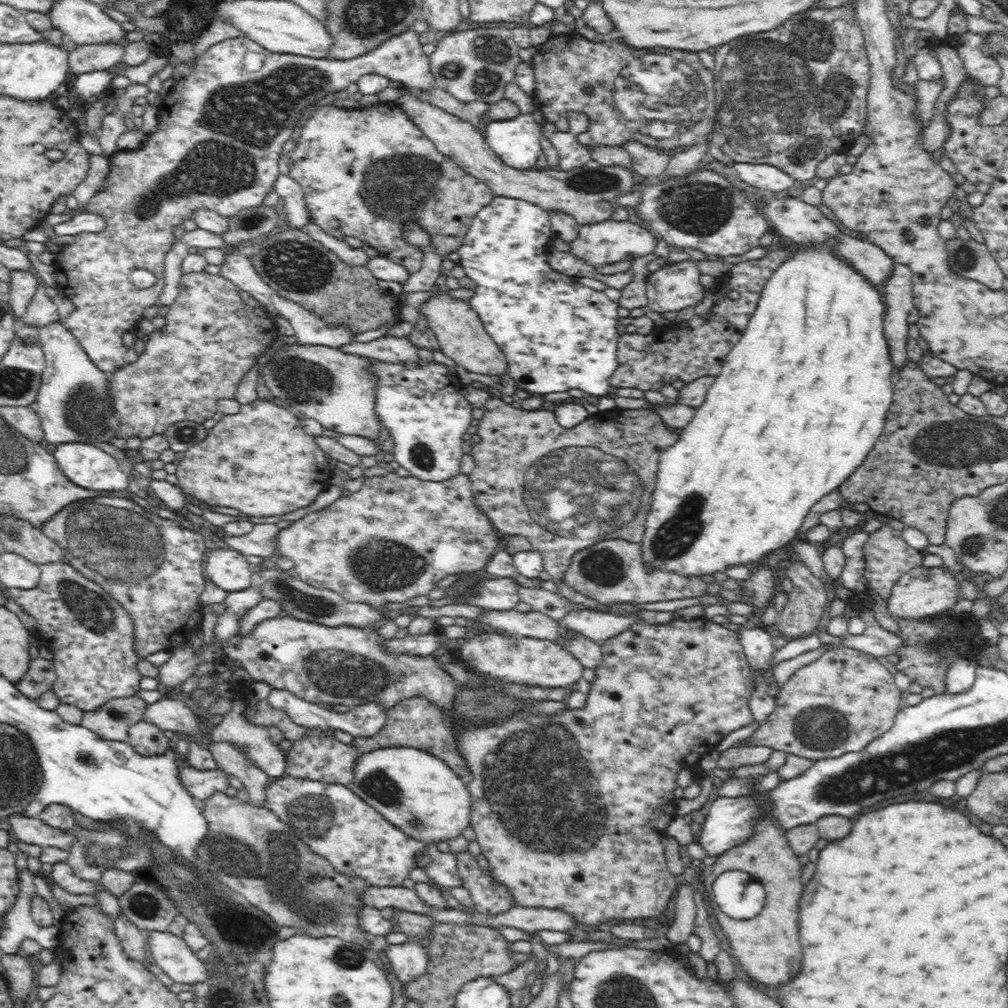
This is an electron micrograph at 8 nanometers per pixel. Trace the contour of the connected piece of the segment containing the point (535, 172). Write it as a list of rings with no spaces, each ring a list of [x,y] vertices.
[[[391,82],[389,87],[401,91],[401,96],[394,101],[394,104],[400,105],[401,109],[405,110],[426,138],[430,139],[442,154],[449,156],[468,175],[488,186],[496,197],[505,196],[527,200],[545,209],[548,214],[566,213],[572,216],[579,225],[591,225],[610,220],[614,211],[622,207],[616,202],[616,198],[620,194],[628,193],[632,182],[637,182],[632,180],[631,170],[601,166],[599,162],[592,159],[570,171],[550,167],[530,170],[511,168],[504,164],[490,148],[476,126],[428,102],[424,103],[414,91],[396,82]]]

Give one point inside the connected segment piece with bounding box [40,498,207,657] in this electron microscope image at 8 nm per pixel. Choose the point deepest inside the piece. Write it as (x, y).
(153, 567)

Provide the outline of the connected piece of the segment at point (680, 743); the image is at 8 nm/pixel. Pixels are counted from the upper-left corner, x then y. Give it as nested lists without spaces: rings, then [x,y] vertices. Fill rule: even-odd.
[[[292,616],[276,617],[273,619],[265,620],[264,623],[253,624],[252,630],[248,634],[239,634],[240,642],[239,646],[228,646],[223,648],[223,655],[232,661],[238,661],[241,666],[244,667],[248,674],[254,681],[266,682],[272,688],[280,688],[287,691],[296,692],[298,694],[298,686],[300,686],[300,694],[308,694],[308,686],[302,686],[306,684],[304,682],[304,674],[308,678],[308,670],[304,666],[306,658],[312,654],[312,652],[318,652],[318,650],[344,650],[344,652],[350,652],[352,659],[360,660],[374,660],[376,666],[380,666],[380,670],[390,670],[390,678],[388,678],[388,686],[390,690],[382,690],[376,694],[376,700],[380,700],[384,704],[384,708],[390,706],[390,711],[394,710],[394,707],[405,701],[422,700],[426,704],[431,704],[439,712],[442,717],[443,725],[448,723],[450,732],[454,731],[455,746],[458,747],[458,752],[463,755],[464,762],[467,763],[469,777],[467,777],[467,788],[471,793],[472,805],[471,805],[471,826],[474,829],[475,841],[478,842],[481,854],[483,854],[489,863],[490,872],[493,872],[494,880],[502,881],[505,887],[516,898],[516,904],[523,907],[534,908],[551,908],[562,909],[566,913],[571,913],[578,925],[584,929],[604,927],[605,923],[612,918],[649,918],[659,916],[667,907],[670,901],[672,892],[677,889],[676,875],[670,873],[666,867],[666,859],[664,858],[664,845],[660,838],[663,838],[662,834],[656,834],[664,828],[644,828],[642,822],[638,822],[636,818],[650,818],[650,806],[622,806],[622,804],[628,804],[628,802],[634,802],[634,798],[642,798],[646,800],[648,804],[652,806],[662,806],[662,802],[666,800],[672,800],[675,796],[672,794],[662,794],[662,792],[672,792],[674,788],[677,788],[677,774],[682,769],[691,769],[696,765],[698,759],[706,754],[709,750],[713,749],[720,741],[738,730],[738,728],[744,728],[752,724],[754,721],[753,714],[751,713],[748,701],[751,697],[753,689],[753,671],[750,668],[745,655],[744,646],[742,645],[741,636],[738,631],[728,629],[725,625],[714,623],[710,619],[700,617],[698,619],[683,620],[672,619],[669,623],[665,624],[649,624],[645,621],[638,621],[634,623],[630,628],[627,628],[624,632],[617,634],[615,637],[610,637],[607,641],[601,644],[601,650],[603,653],[603,664],[595,669],[595,679],[591,682],[591,689],[587,695],[586,705],[581,709],[568,709],[555,715],[538,715],[537,713],[529,714],[528,712],[515,712],[514,717],[501,723],[493,723],[490,725],[490,720],[483,721],[477,713],[467,713],[467,711],[459,711],[460,698],[464,695],[461,692],[461,684],[458,680],[454,680],[454,676],[450,675],[450,668],[446,668],[446,664],[443,662],[452,662],[450,655],[444,653],[437,653],[429,656],[409,656],[409,654],[390,654],[384,647],[384,640],[380,638],[377,630],[370,630],[365,628],[356,628],[351,626],[341,627],[327,627],[323,624],[316,624],[314,621],[298,620]],[[594,778],[602,784],[604,780],[610,780],[614,782],[614,802],[606,802],[604,808],[600,804],[600,796],[606,796],[604,794],[604,786],[600,786],[602,794],[596,792],[596,788],[592,786]],[[638,788],[652,788],[652,790],[646,790],[650,794],[632,794],[632,792],[638,792]],[[598,828],[604,828],[604,834],[606,832],[612,832],[612,850],[608,854],[608,862],[600,862],[600,852],[596,852],[598,844],[600,844],[600,838],[596,842],[596,846],[592,846],[592,840],[594,840],[594,834],[602,832]],[[526,844],[536,844],[540,848],[564,848],[564,850],[586,850],[586,852],[566,852],[566,854],[550,854],[550,852],[564,852],[564,850],[532,850],[528,848]]]

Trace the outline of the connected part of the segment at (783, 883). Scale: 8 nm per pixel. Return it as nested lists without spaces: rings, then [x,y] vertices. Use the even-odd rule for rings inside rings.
[[[770,814],[758,816],[758,820],[752,826],[750,838],[718,855],[712,868],[712,877],[703,880],[705,894],[708,896],[706,902],[709,903],[715,919],[730,942],[732,956],[740,964],[741,970],[754,979],[754,982],[769,988],[778,988],[782,980],[790,980],[790,976],[794,976],[792,972],[798,972],[798,968],[802,966],[802,962],[796,960],[802,960],[802,948],[798,942],[799,900],[805,886],[800,883],[802,868],[798,862],[799,856],[790,848],[785,831],[776,823],[776,817]],[[728,870],[740,870],[751,874],[753,878],[764,878],[757,880],[767,894],[758,916],[748,920],[736,920],[722,912],[714,900],[714,878]]]

